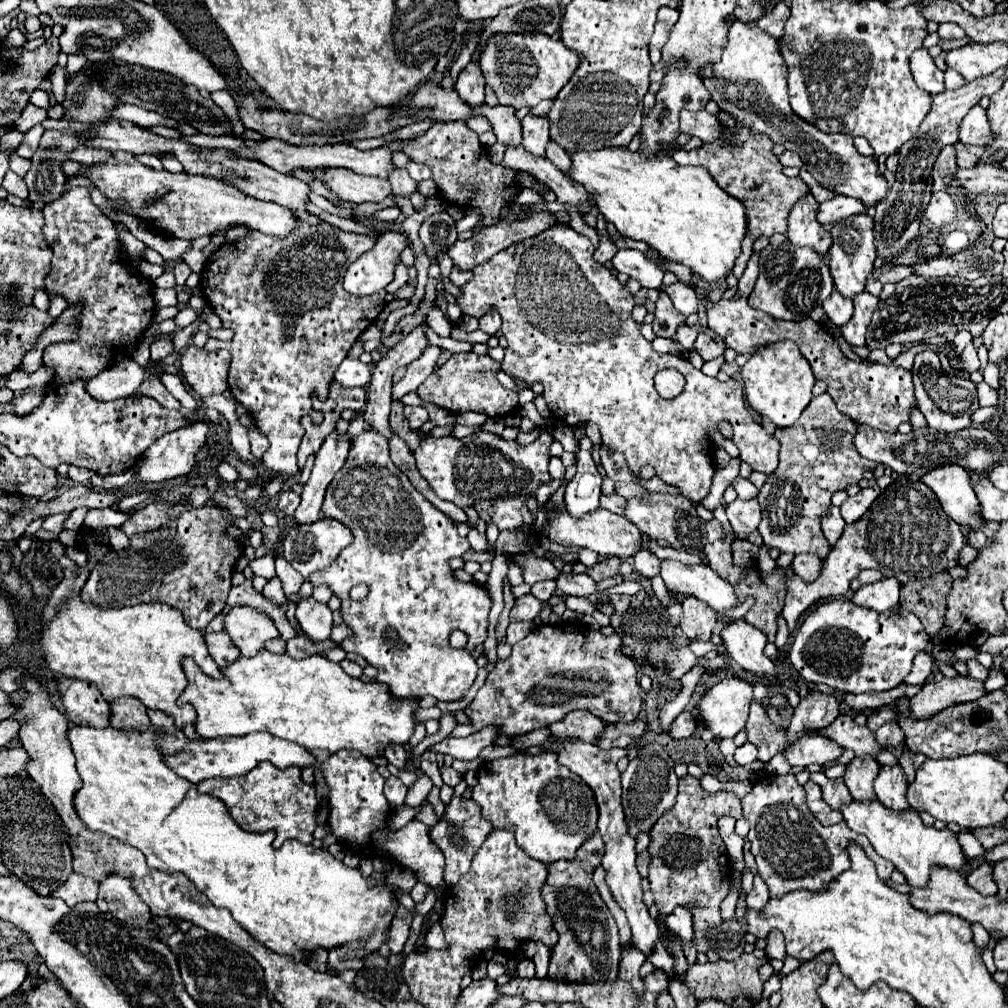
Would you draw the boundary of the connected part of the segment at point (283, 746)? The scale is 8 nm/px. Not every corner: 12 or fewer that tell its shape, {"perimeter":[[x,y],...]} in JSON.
{"perimeter":[[268,732],[188,740],[162,760],[182,778],[244,776],[258,762],[318,764]]}

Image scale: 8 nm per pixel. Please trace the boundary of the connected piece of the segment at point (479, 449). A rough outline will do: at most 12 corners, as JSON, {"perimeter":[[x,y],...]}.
{"perimeter":[[492,432],[414,450],[440,498],[500,530],[534,524],[550,432],[522,448]]}

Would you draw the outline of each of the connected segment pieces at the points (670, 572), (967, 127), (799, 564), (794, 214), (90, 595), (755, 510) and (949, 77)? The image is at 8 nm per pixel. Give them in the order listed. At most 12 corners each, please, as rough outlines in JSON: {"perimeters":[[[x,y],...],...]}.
{"perimeters":[[[662,560],[660,576],[678,598],[714,612],[736,608],[732,586],[702,564]],[[980,104],[958,128],[960,142],[992,142],[990,122]],[[800,554],[792,562],[794,572],[806,582],[820,576],[824,560]],[[812,192],[788,216],[792,244],[810,246],[826,258],[832,240],[816,222]],[[224,508],[184,510],[90,566],[104,608],[164,602],[204,630],[244,546]],[[758,500],[726,504],[736,538],[746,540],[760,524]],[[946,70],[944,86],[946,90],[958,90],[964,86],[956,70]]]}

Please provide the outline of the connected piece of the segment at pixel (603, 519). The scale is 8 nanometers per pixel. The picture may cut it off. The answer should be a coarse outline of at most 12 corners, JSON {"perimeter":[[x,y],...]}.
{"perimeter":[[566,506],[550,518],[550,540],[630,558],[640,532],[598,508],[576,520]]}

